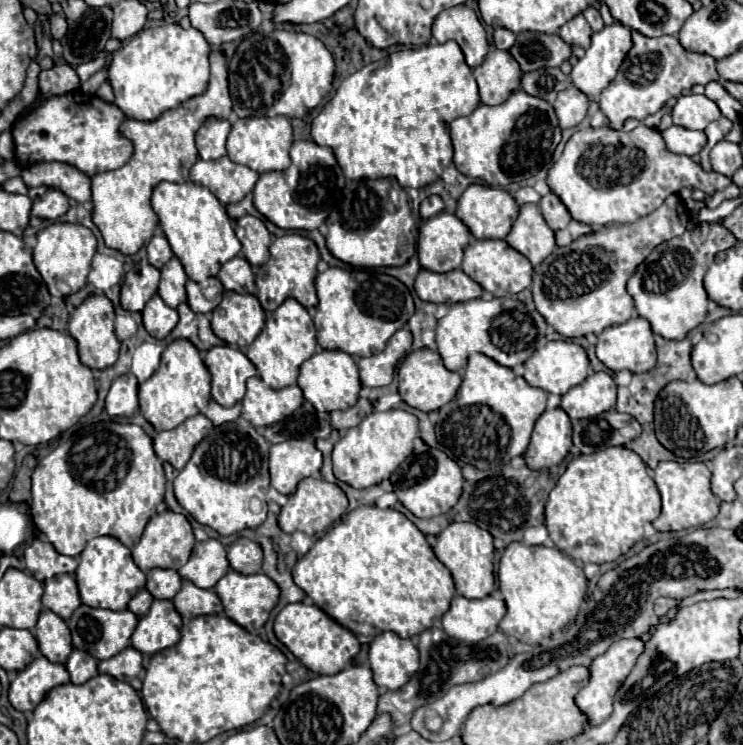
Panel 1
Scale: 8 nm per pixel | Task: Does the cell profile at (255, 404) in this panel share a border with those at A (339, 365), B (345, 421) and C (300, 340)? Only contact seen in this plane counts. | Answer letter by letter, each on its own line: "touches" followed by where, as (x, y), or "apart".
A: touches (301, 391)
B: apart
C: touches (271, 386)

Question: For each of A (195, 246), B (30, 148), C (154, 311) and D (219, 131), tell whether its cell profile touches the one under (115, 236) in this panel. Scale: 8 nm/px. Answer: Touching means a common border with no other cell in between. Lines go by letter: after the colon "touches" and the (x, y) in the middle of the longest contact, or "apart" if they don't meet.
A: touches (152, 192)
B: touches (131, 155)
C: apart
D: touches (201, 125)

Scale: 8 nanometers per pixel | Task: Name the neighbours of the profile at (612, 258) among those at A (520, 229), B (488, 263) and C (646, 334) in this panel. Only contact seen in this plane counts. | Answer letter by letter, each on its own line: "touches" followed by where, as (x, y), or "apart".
A: touches (545, 257)
B: touches (531, 277)
C: touches (615, 324)

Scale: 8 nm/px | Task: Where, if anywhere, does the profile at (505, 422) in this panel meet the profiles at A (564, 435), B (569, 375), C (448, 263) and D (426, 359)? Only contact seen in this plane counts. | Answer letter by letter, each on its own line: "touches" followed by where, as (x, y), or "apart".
A: touches (532, 432)
B: touches (531, 384)
C: apart
D: touches (455, 395)

